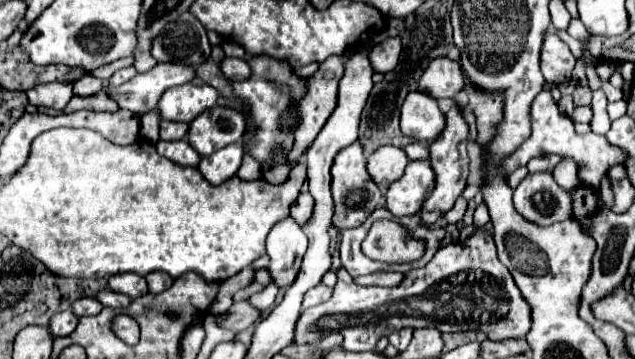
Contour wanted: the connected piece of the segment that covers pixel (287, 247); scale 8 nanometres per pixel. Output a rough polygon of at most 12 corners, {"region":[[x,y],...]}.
{"region":[[294,217],[266,239],[276,285],[294,283],[308,239]]}

